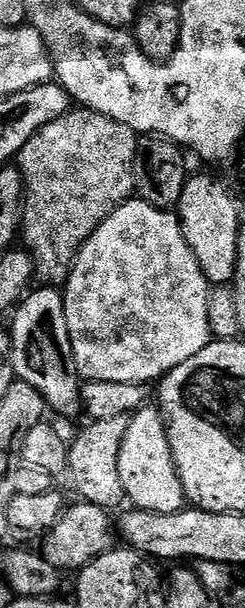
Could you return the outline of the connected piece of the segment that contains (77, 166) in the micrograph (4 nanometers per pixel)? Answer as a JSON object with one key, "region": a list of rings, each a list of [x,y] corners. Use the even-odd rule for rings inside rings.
{"region":[[[72,108],[71,112],[53,119],[17,155],[17,168],[23,176],[25,196],[23,199],[23,224],[21,245],[35,262],[35,272],[41,278],[51,277],[50,284],[62,286],[75,266],[75,257],[81,247],[109,219],[118,205],[132,200],[135,193],[135,156],[139,150],[139,137],[129,127],[109,119],[92,109]]]}

